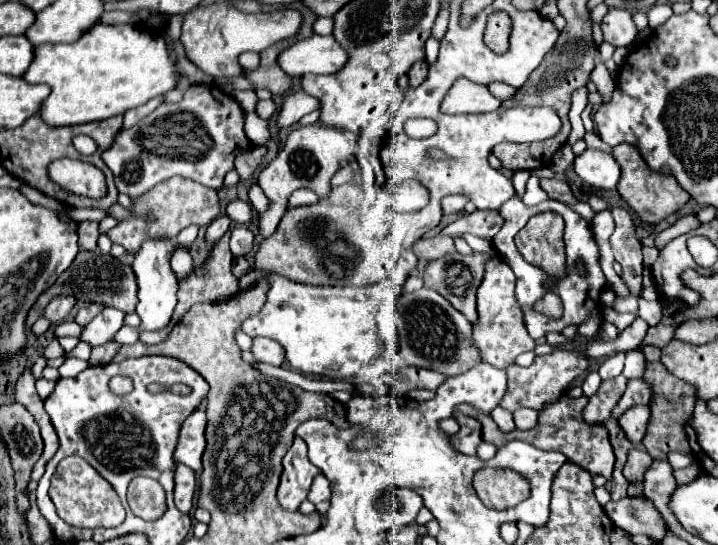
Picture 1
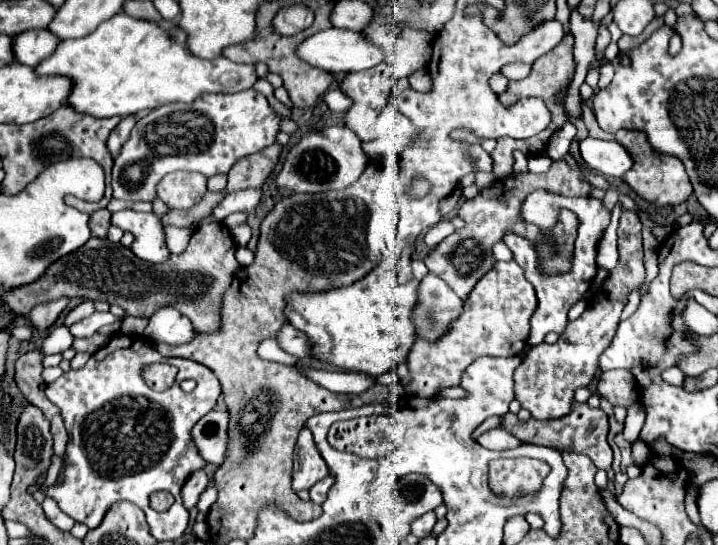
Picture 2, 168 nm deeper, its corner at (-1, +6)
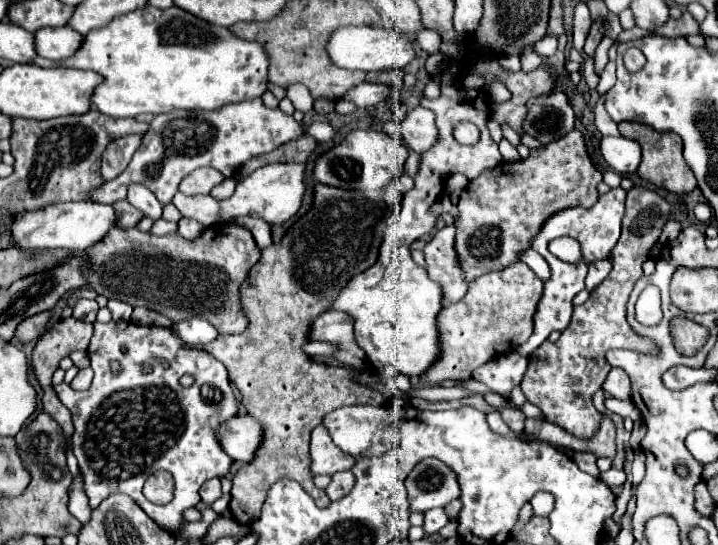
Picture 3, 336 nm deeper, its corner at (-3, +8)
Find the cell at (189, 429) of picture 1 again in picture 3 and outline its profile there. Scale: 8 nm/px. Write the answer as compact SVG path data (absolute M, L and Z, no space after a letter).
M235 416L219 428L223 448L239 464L247 464L255 458L255 452L263 444L263 424L253 416Z

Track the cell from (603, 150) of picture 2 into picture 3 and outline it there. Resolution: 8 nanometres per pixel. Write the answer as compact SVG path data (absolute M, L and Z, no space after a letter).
M605 136L601 140L601 154L619 174L633 174L641 164L641 146L631 138Z

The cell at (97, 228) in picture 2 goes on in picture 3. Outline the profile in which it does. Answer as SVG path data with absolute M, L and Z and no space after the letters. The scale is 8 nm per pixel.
M127 200L115 202L113 208L115 208L115 212L119 212L119 226L121 228L135 228L137 222L143 218L143 212L139 212L137 208L131 208L131 204Z

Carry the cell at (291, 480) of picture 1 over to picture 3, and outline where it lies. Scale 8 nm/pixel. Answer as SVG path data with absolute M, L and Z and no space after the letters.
M317 426L311 434L311 458L313 458L313 464L311 464L311 470L313 474L335 474L339 470L351 470L353 464L355 464L355 458L345 454L343 450L339 450L327 428L323 426Z

